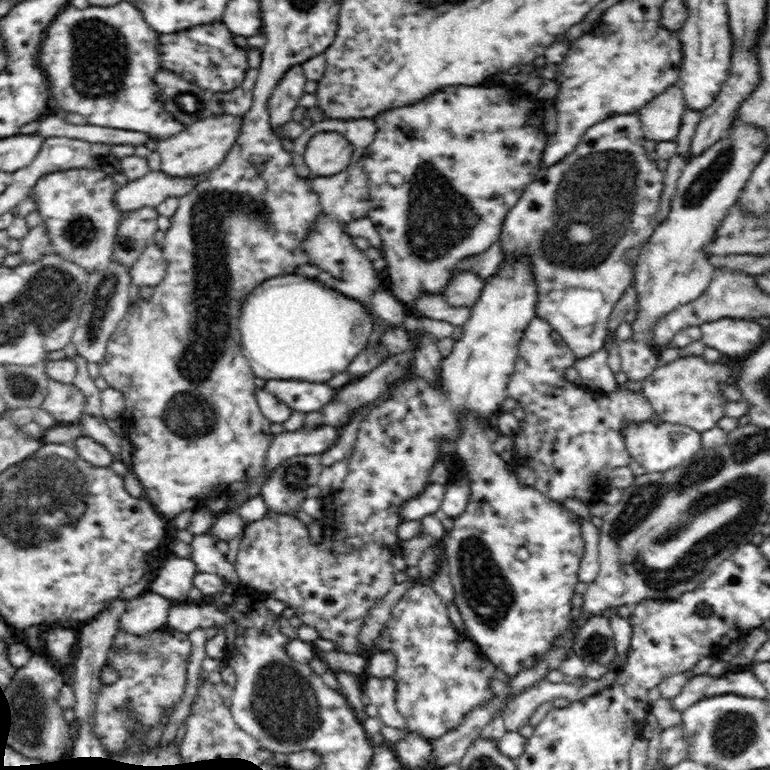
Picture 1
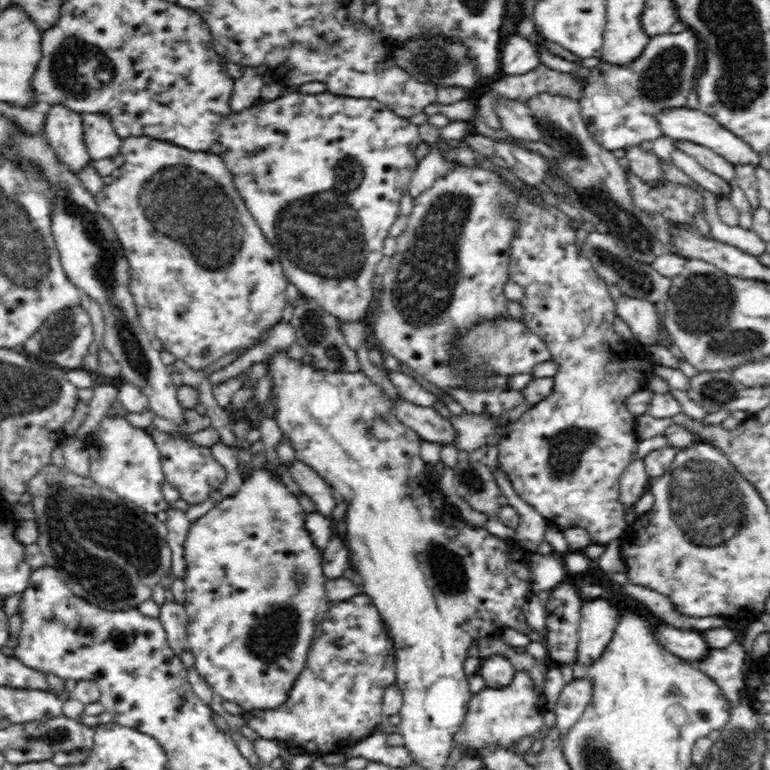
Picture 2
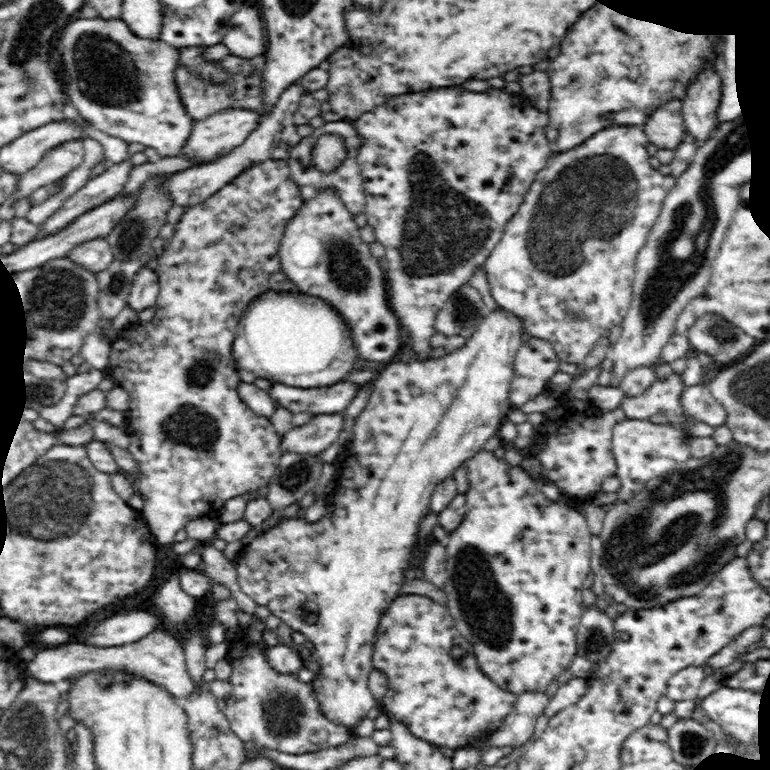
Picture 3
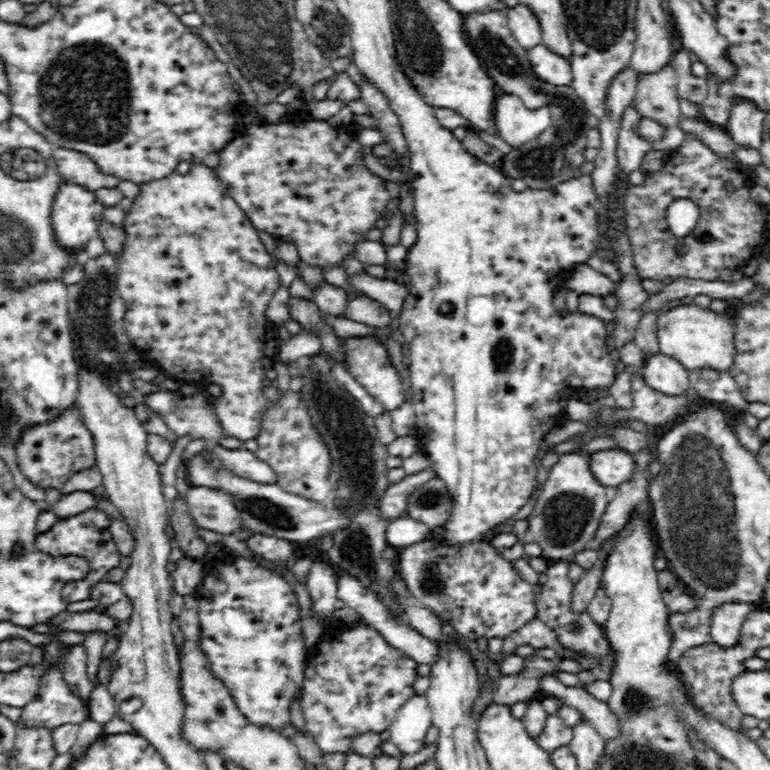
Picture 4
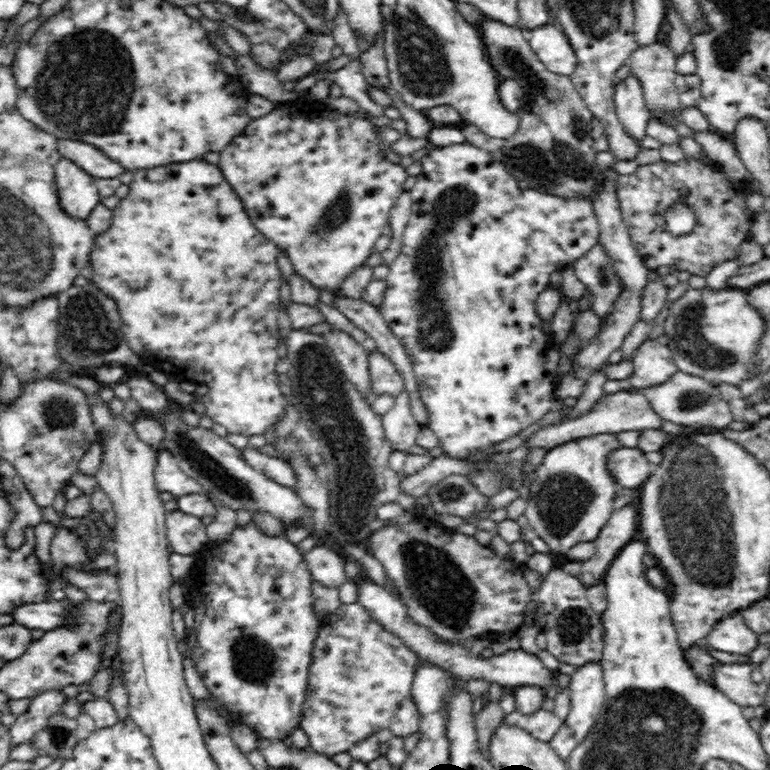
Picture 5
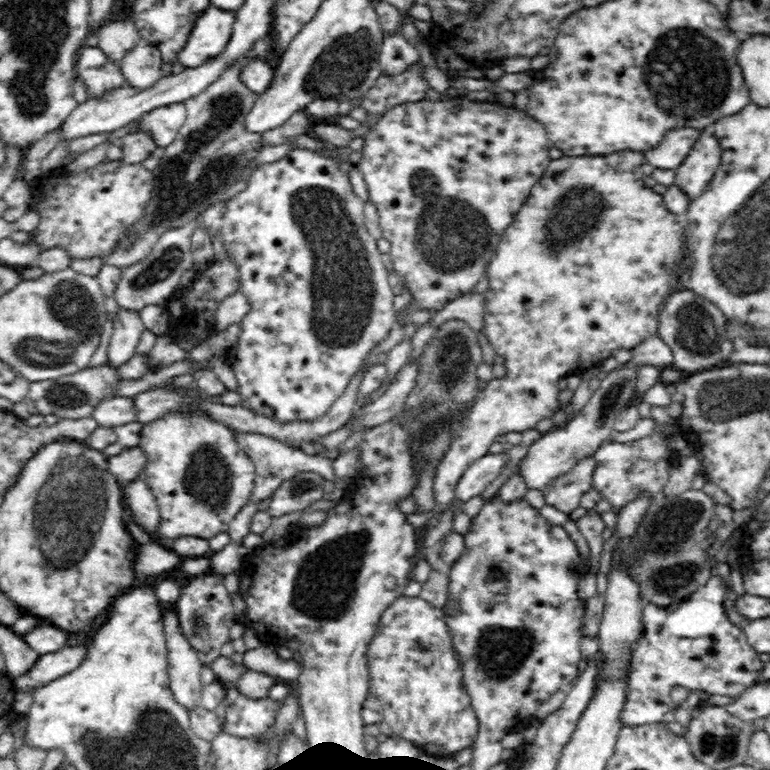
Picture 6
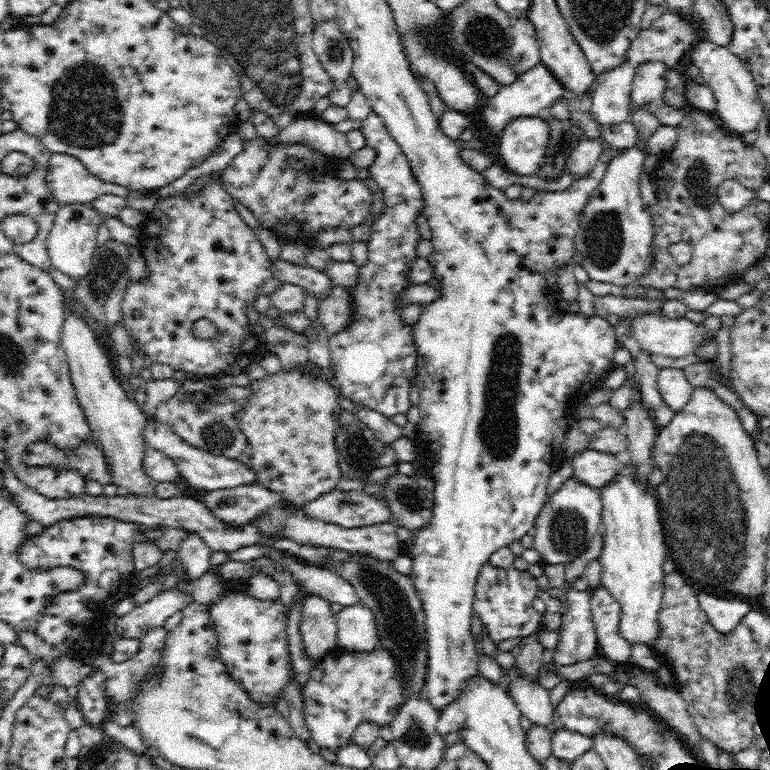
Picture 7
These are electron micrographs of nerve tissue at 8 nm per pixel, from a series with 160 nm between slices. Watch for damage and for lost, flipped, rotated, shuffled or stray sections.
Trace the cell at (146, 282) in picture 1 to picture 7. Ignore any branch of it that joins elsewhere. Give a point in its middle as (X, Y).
(675, 390)

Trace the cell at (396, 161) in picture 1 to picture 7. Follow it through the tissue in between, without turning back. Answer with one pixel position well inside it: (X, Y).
(291, 189)

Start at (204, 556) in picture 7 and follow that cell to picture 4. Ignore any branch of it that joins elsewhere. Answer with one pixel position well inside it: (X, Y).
(189, 573)

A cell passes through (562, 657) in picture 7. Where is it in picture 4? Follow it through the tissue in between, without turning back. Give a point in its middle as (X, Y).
(584, 591)

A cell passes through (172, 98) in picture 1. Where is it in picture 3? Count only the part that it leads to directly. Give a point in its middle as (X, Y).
(200, 99)

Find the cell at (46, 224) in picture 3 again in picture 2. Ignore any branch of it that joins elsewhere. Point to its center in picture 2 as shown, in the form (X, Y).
(645, 164)

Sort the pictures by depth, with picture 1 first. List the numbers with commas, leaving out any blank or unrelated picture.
1, 3, 2, 6, 5, 4, 7

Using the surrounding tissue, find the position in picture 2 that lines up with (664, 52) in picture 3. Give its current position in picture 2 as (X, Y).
(105, 52)

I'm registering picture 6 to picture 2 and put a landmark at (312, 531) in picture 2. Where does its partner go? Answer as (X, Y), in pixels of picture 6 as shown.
(457, 531)

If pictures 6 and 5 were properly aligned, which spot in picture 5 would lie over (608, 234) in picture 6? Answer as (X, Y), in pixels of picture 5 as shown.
(161, 234)

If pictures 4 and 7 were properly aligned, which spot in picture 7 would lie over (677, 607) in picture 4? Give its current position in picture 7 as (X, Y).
(677, 607)

